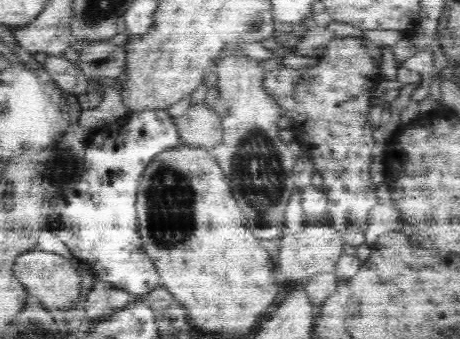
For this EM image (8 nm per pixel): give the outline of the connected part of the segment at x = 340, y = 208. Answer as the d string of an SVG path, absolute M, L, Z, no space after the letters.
M334 35L325 46L326 50L317 64L310 64L304 68L292 68L280 63L274 70L264 70L260 86L278 105L280 116L290 118L292 122L290 129L295 134L293 141L300 145L303 158L309 160L314 170L322 175L321 190L328 198L330 222L338 230L343 230L354 222L364 222L372 206L378 204L376 184L370 176L370 163L378 152L372 135L377 128L370 120L370 114L372 114L370 91L380 76L380 69L379 62L368 54L367 48L359 37Z

